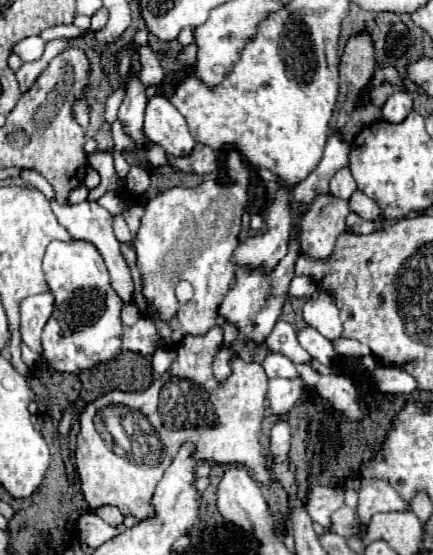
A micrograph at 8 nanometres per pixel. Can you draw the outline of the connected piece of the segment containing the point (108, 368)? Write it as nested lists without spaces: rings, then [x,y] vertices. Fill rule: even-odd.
[[[120,352],[116,358],[104,364],[82,370],[78,378],[82,382],[82,400],[92,402],[112,390],[146,390],[152,384],[152,366],[146,356],[136,352]]]

